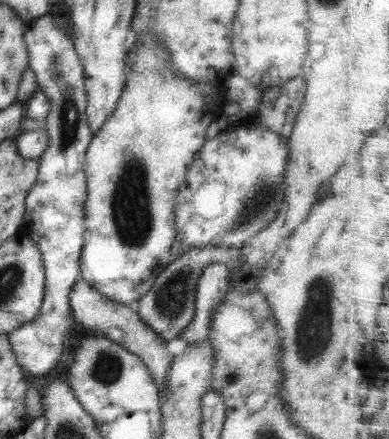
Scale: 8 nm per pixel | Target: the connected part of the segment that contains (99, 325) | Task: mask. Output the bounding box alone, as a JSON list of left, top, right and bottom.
[69,280,174,393]

